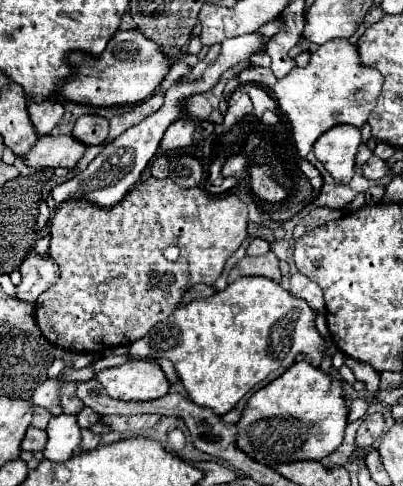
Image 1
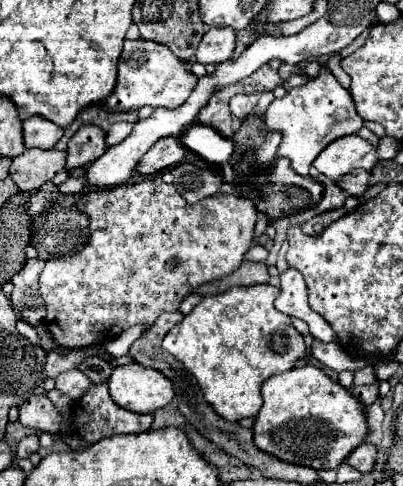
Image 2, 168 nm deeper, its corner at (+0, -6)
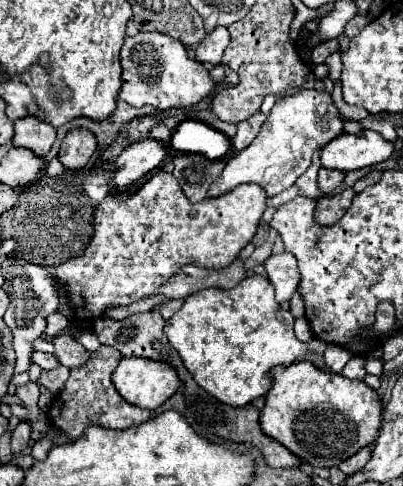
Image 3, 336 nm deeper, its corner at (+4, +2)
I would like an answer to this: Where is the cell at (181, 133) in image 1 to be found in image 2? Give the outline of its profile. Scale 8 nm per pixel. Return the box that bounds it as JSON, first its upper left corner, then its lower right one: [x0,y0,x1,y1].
[135,136,185,174]

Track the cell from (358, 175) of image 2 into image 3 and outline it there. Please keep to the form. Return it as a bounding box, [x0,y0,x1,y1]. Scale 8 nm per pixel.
[319,168,345,194]

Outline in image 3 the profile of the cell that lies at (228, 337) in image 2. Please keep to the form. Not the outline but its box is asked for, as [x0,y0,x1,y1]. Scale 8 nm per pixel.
[163,274,335,408]

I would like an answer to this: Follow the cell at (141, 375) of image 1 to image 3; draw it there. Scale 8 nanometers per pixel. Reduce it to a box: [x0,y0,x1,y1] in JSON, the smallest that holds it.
[113,358,179,410]

